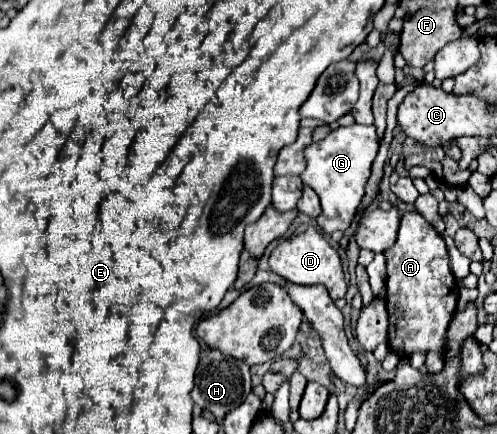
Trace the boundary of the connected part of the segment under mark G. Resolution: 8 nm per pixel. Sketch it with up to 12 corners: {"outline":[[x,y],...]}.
{"outline":[[340,126],[306,150],[318,226],[346,230],[378,152],[374,126]]}

